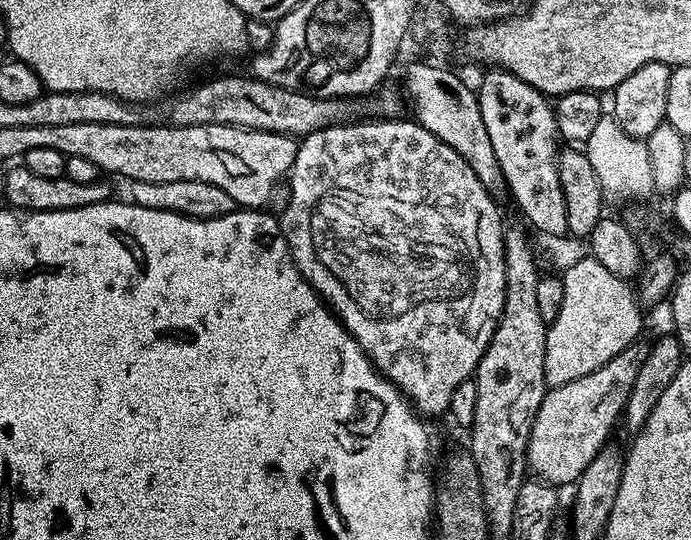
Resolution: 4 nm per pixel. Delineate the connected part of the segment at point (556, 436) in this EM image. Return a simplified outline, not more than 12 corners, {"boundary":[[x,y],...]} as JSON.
{"boundary":[[632,348],[548,388],[527,467],[575,485],[627,409]]}

